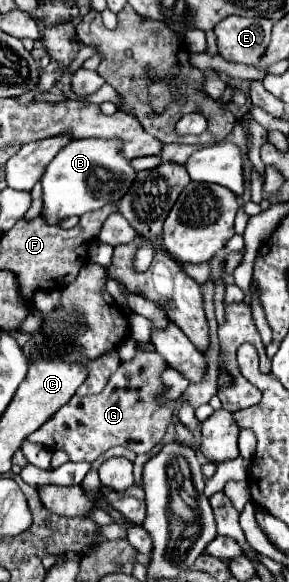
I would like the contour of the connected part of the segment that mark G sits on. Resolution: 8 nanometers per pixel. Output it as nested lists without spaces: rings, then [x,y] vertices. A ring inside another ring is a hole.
[[[139,348],[131,362],[119,366],[103,392],[93,396],[73,396],[69,404],[65,404],[27,440],[49,450],[65,450],[71,462],[93,462],[113,446],[125,446],[135,454],[151,452],[173,420],[173,404],[157,404],[155,398],[161,392],[159,378],[165,368],[167,362],[155,350]]]

